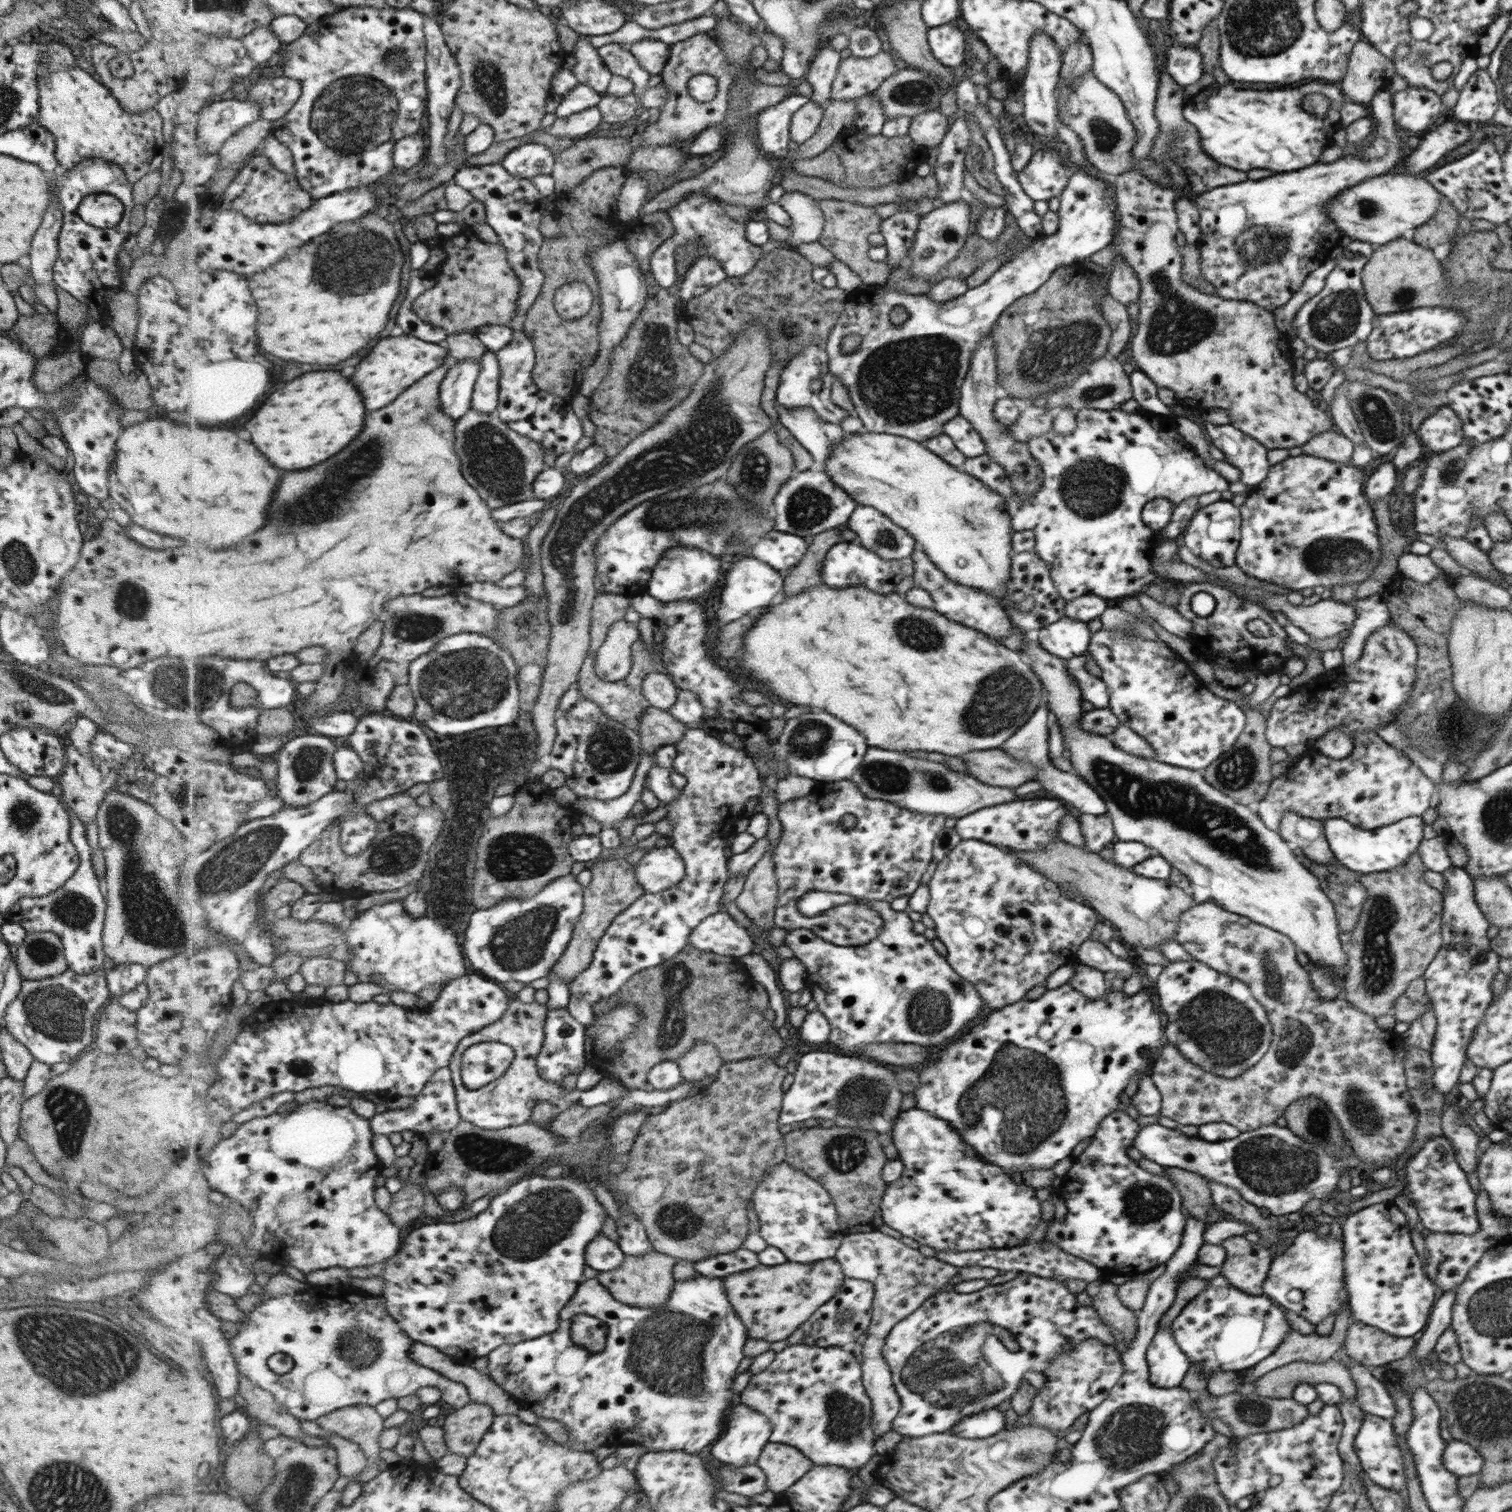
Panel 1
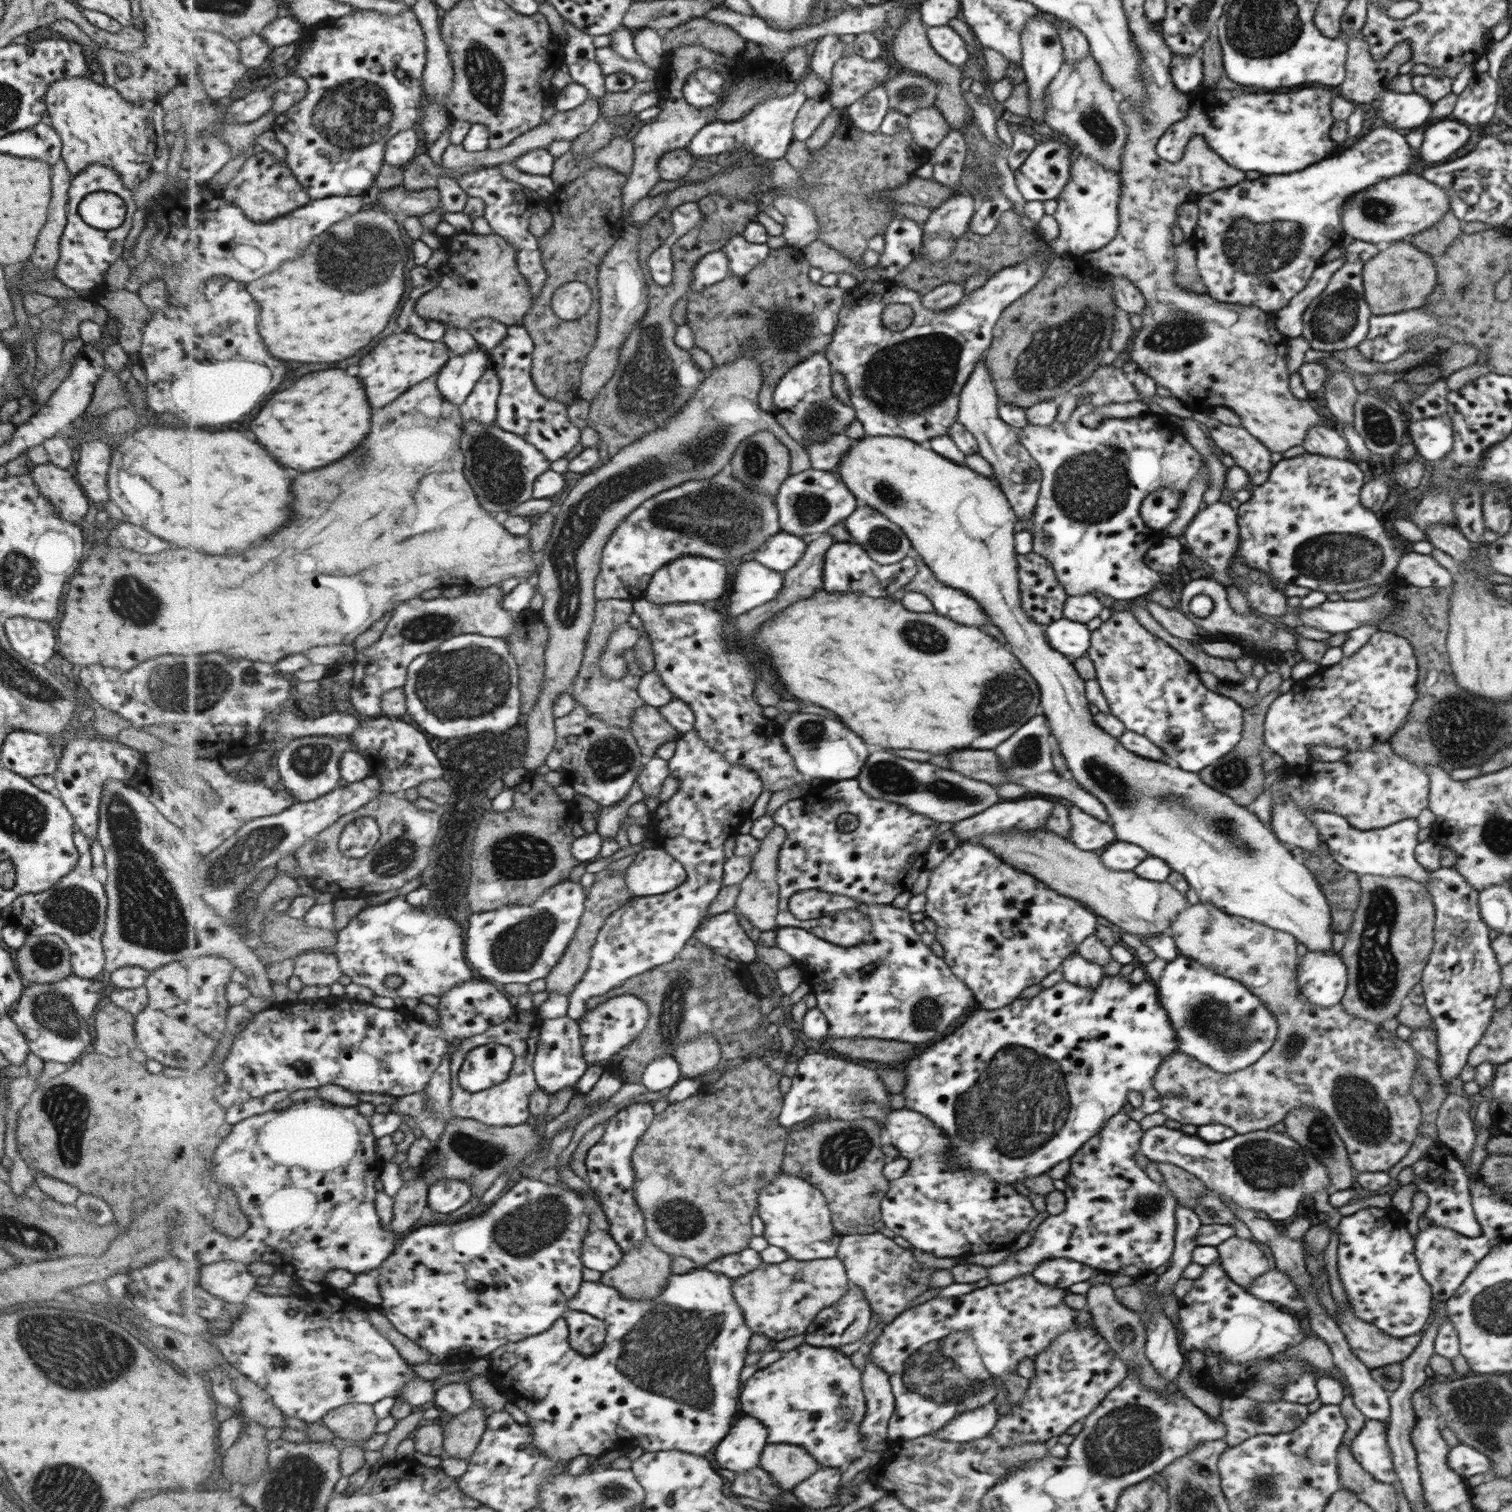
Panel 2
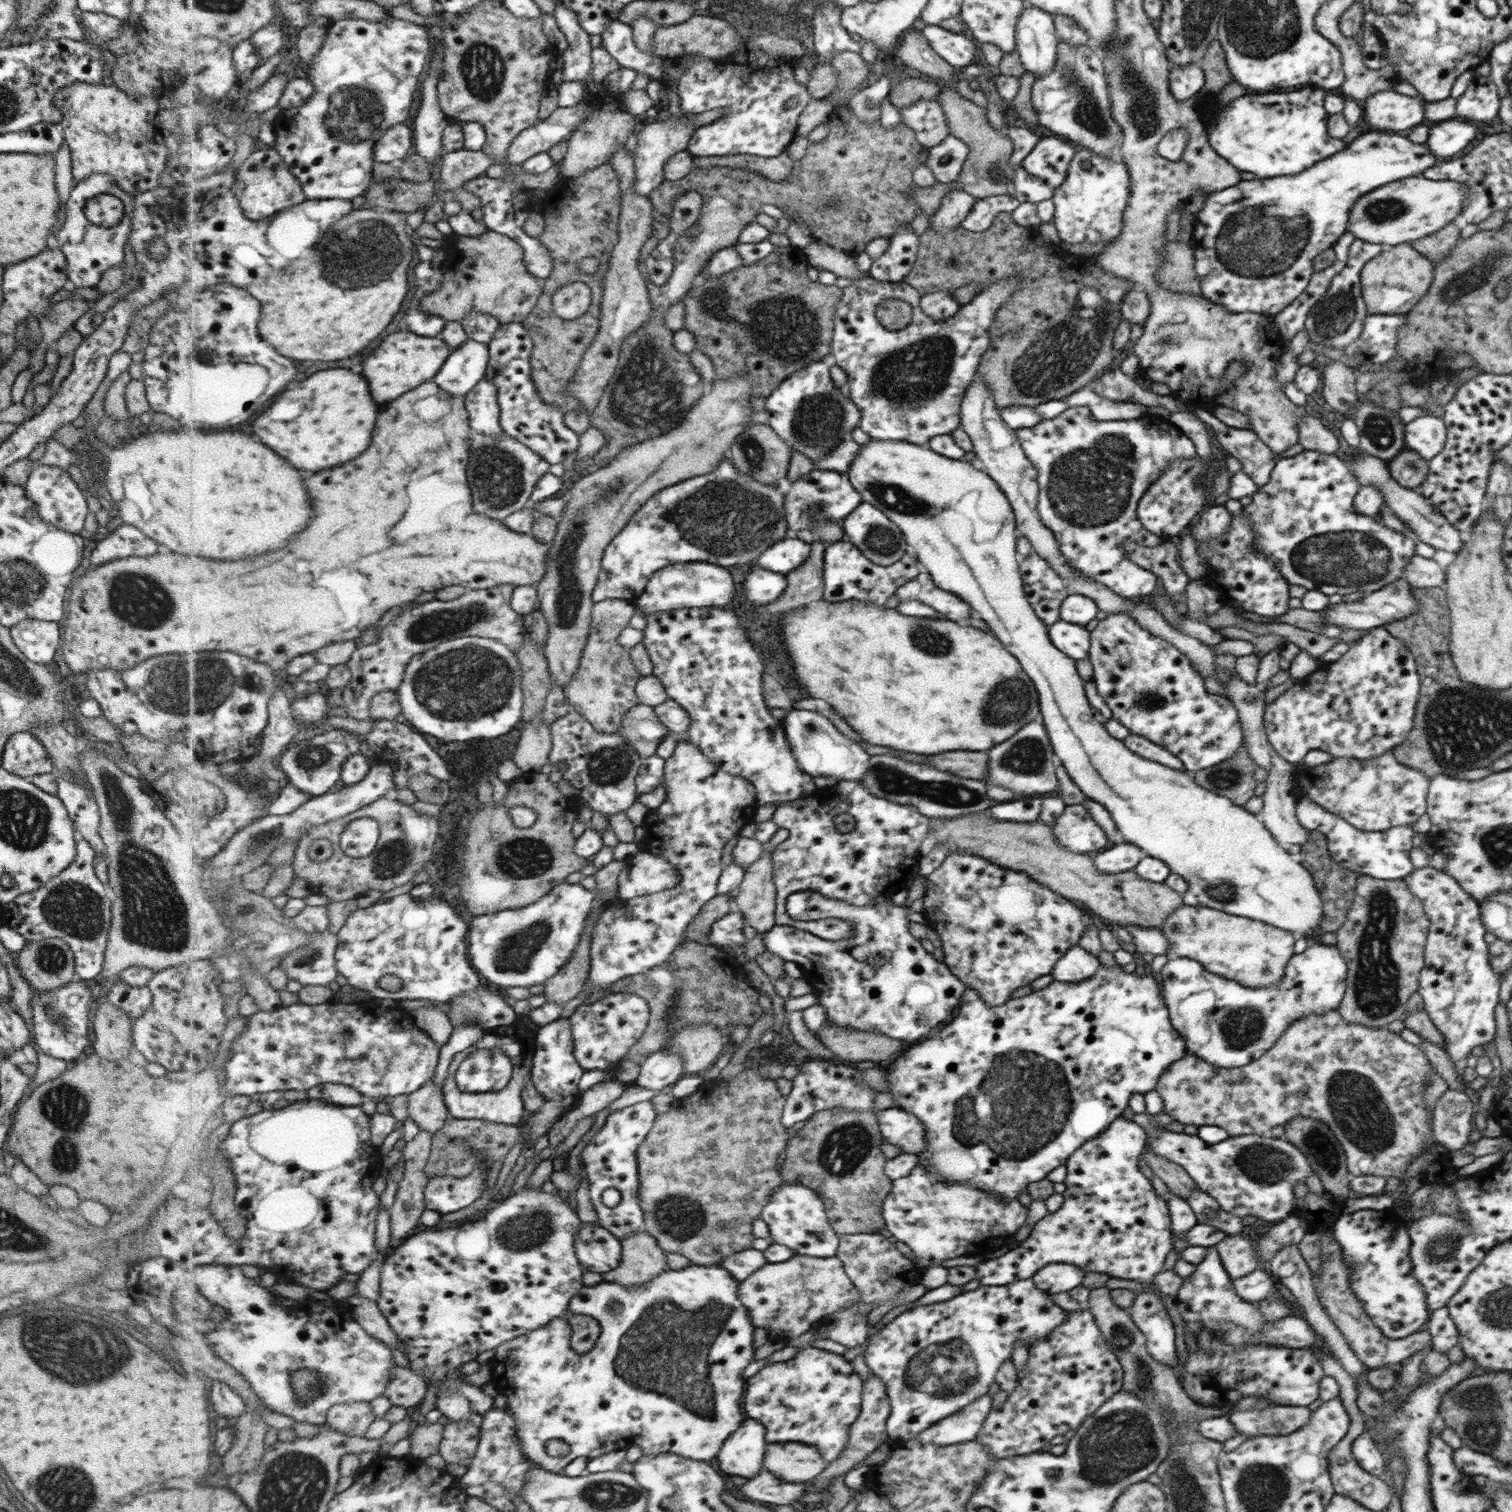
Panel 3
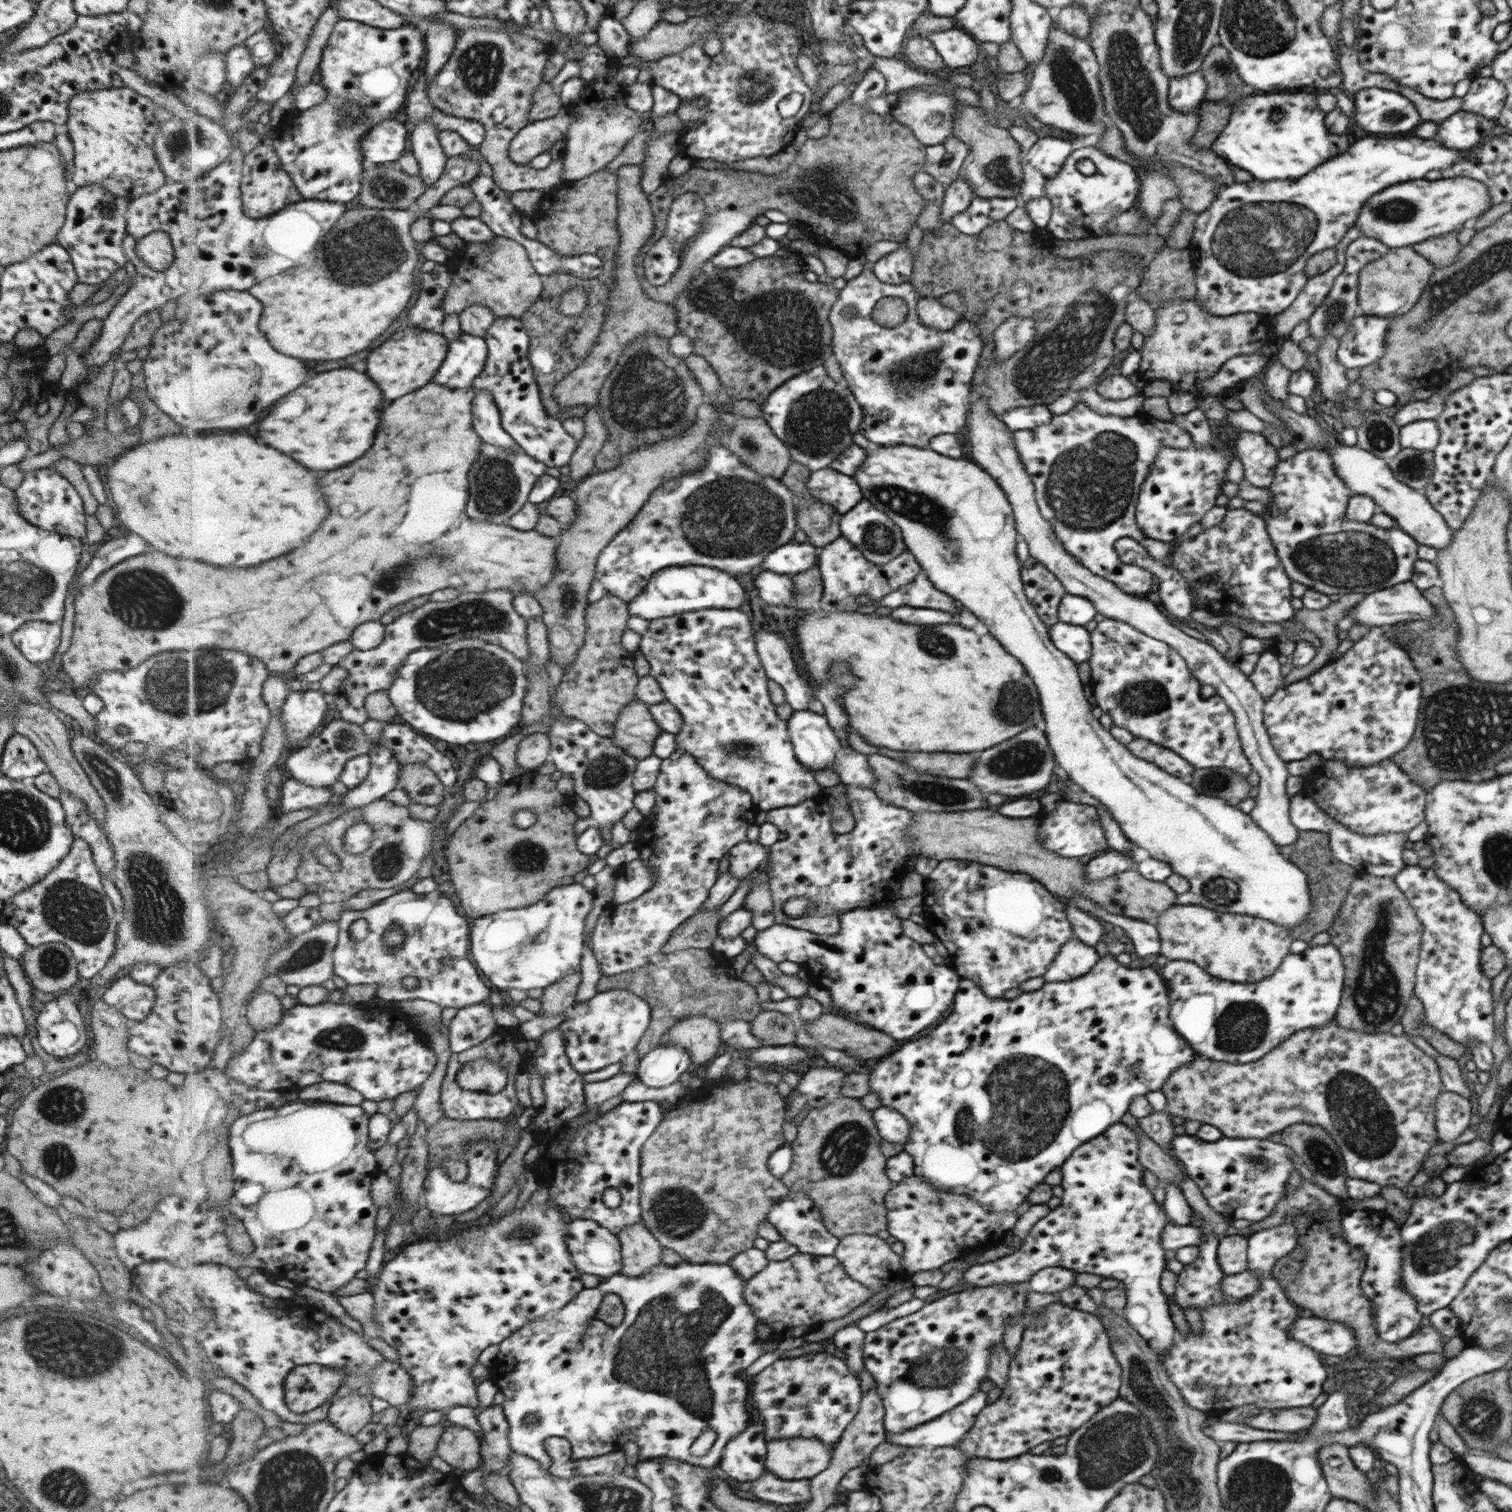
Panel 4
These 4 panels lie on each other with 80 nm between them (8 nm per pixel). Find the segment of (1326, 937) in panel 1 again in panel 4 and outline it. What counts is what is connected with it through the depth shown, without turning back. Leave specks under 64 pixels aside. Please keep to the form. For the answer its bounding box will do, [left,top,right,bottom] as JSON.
[852,444,1313,929]

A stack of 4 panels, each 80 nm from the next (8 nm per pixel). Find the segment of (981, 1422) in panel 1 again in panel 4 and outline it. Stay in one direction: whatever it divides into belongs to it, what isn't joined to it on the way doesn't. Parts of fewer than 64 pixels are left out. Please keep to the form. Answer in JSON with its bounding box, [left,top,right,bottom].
[885,1392,986,1448]

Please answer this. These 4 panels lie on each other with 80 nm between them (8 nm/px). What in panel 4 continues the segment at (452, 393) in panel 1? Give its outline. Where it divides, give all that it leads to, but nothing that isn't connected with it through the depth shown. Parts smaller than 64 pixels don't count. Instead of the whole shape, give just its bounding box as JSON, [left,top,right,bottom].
[435,331,488,389]

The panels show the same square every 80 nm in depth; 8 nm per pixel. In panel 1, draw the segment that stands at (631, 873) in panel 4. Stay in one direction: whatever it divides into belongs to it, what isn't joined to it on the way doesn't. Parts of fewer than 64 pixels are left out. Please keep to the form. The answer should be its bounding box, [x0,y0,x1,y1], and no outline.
[635,845,686,895]

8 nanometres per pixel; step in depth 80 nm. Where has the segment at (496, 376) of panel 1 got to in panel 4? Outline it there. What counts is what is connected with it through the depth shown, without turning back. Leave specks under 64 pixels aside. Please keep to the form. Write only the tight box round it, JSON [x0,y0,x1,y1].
[474,388,522,452]

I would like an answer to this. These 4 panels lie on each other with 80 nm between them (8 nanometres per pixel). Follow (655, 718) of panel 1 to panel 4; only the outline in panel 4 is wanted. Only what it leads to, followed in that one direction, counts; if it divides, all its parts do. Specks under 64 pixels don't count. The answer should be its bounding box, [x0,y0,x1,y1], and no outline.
[613,700,662,760]

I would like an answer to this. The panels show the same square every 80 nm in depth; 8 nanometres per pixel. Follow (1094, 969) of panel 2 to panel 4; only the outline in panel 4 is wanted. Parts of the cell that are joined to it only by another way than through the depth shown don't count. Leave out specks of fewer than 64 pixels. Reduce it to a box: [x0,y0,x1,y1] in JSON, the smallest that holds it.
[1042,937,1097,981]

